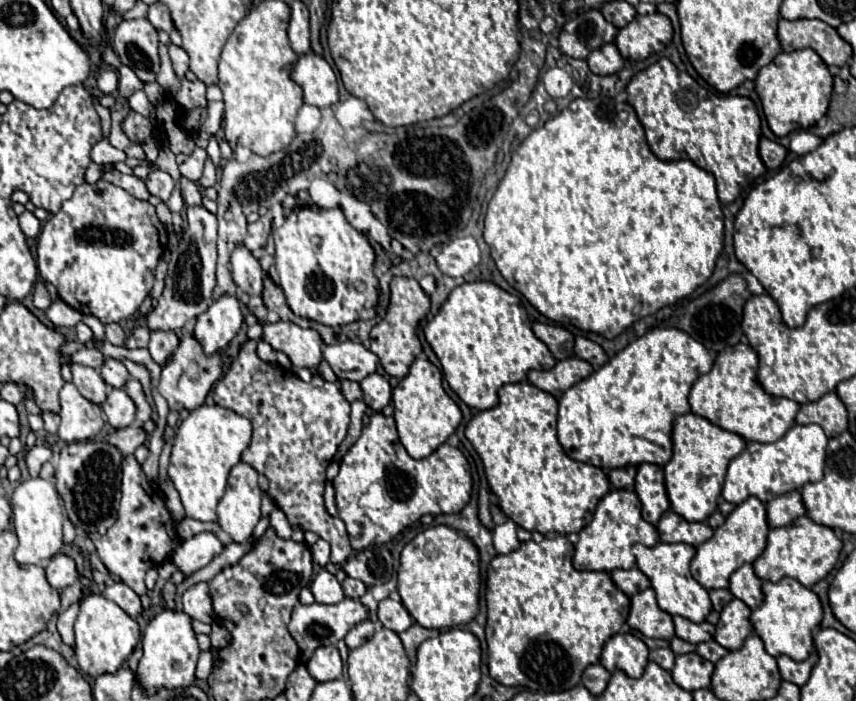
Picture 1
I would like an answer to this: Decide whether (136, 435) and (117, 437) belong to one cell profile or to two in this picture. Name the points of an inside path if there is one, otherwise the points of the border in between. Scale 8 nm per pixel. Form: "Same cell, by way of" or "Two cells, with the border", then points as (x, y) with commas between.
Same cell, by way of (127, 434)

